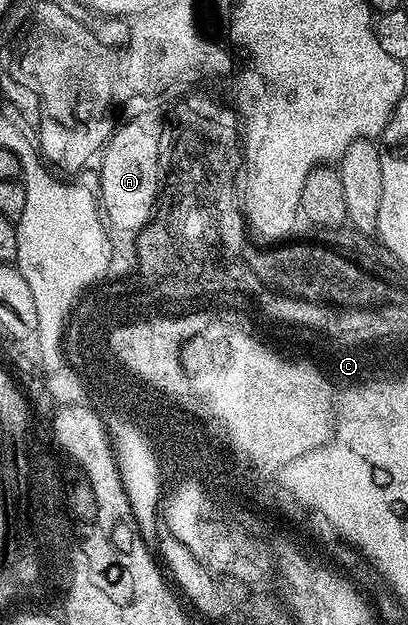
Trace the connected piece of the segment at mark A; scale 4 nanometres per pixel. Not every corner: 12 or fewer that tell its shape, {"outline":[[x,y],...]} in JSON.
{"outline":[[145,113],[117,129],[99,162],[107,265],[99,283],[126,278],[157,204]]}

